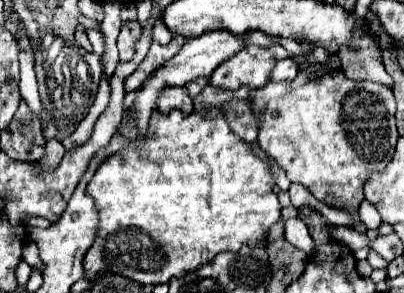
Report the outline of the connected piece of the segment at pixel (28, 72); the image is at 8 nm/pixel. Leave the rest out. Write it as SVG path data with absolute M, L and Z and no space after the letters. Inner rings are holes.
M26 52L18 54L20 60L20 94L26 102L26 106L40 116L42 104L40 104L40 94L38 94L38 84L36 84L36 74L34 74L34 58L28 56Z

